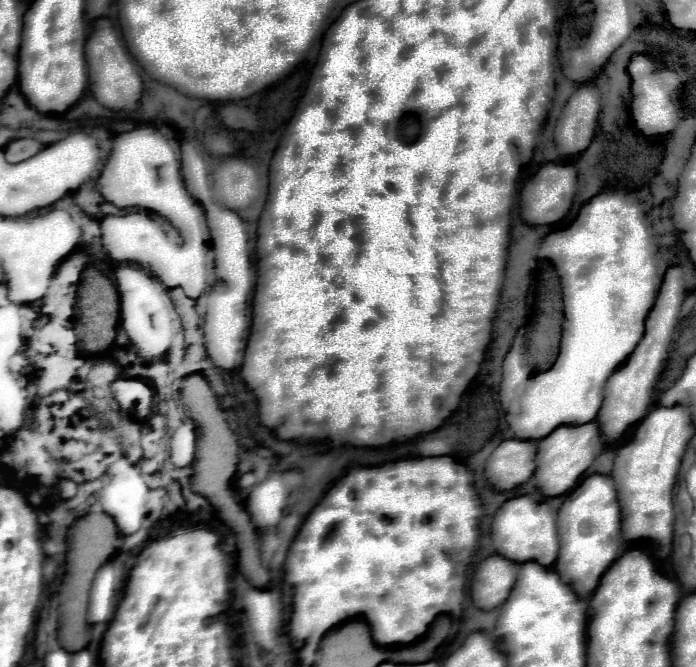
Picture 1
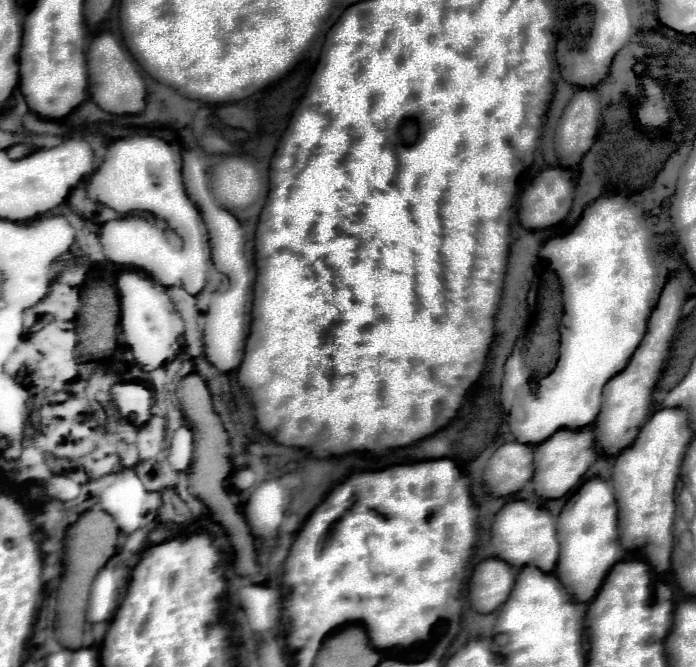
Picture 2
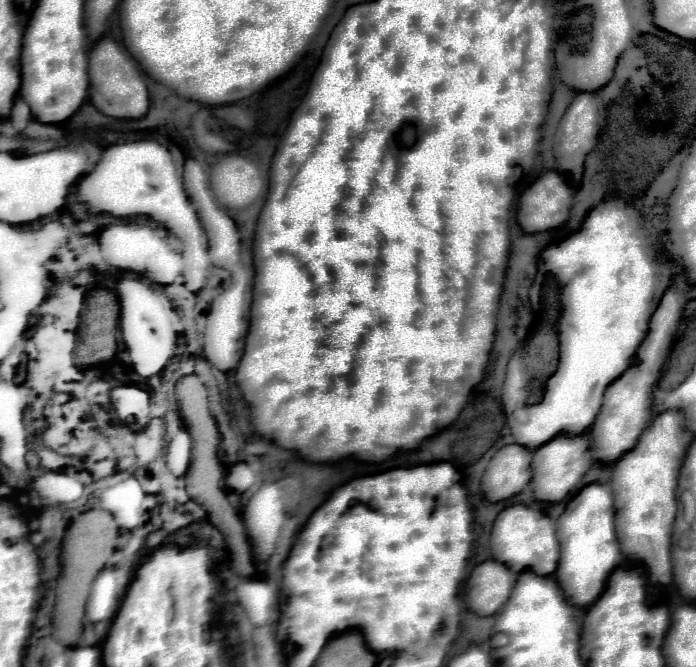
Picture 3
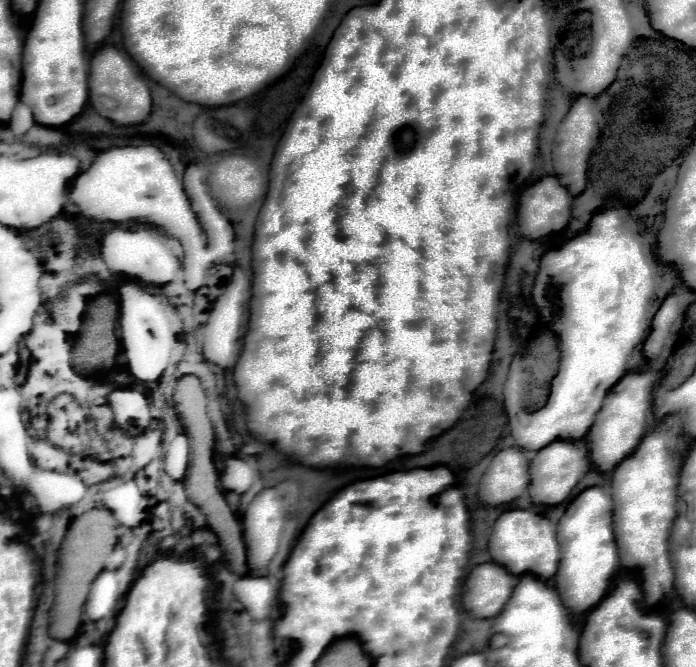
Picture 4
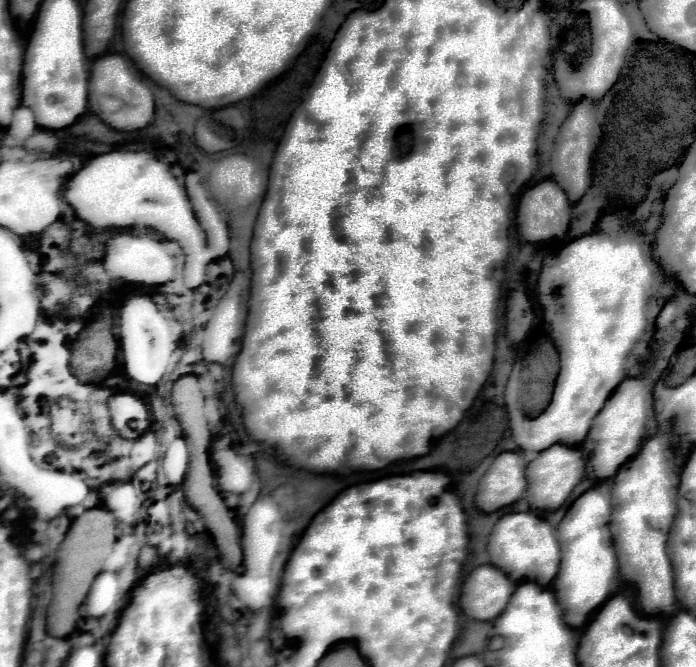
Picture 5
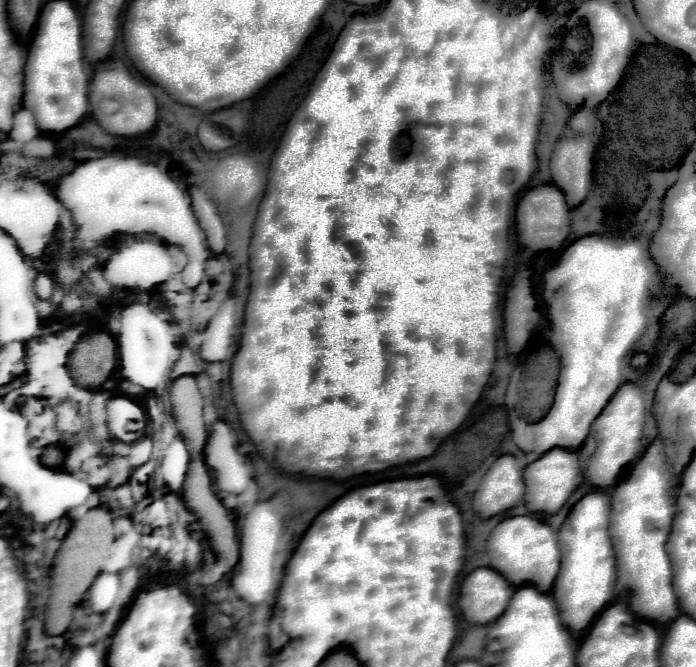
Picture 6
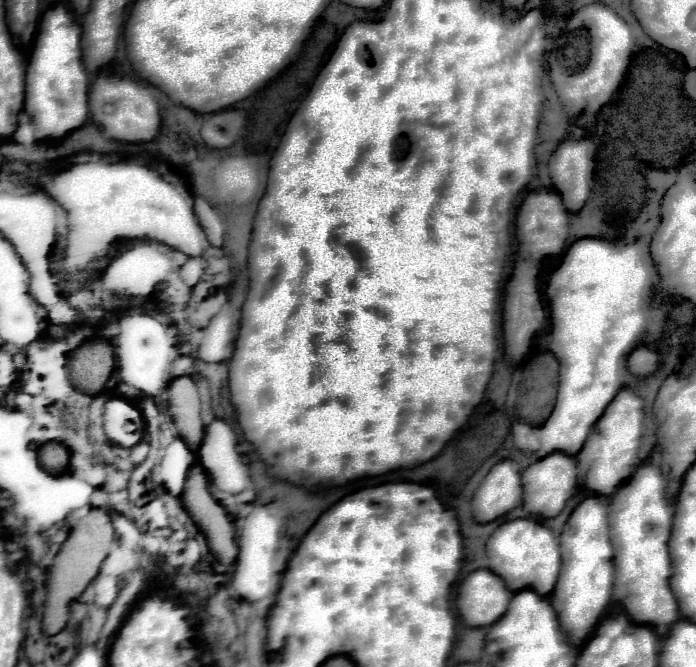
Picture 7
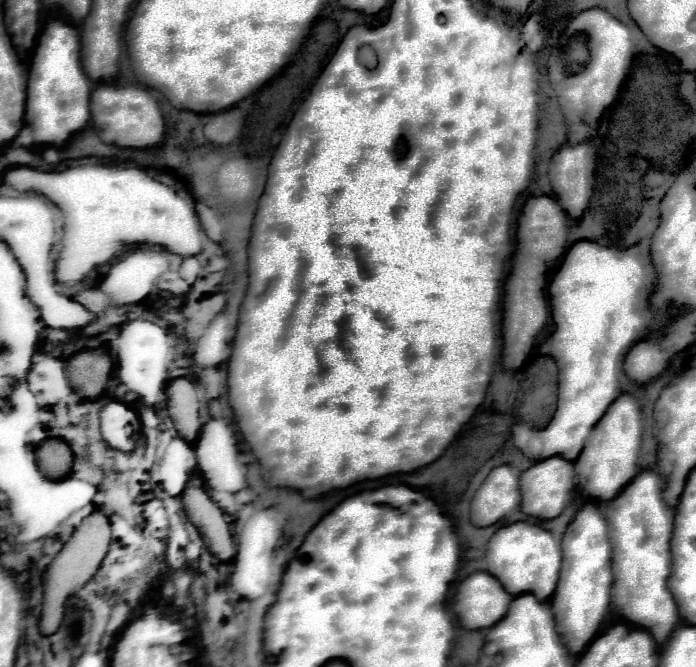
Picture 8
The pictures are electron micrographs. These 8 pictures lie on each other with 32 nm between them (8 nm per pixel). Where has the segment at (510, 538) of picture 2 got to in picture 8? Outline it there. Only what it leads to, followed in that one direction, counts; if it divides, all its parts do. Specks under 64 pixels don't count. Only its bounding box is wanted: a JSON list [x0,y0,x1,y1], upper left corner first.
[486,522,560,600]

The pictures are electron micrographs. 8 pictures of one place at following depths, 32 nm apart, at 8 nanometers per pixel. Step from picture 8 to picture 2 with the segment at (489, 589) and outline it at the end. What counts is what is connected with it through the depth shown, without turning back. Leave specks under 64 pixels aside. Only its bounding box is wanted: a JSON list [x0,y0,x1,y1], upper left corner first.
[468,558,516,614]

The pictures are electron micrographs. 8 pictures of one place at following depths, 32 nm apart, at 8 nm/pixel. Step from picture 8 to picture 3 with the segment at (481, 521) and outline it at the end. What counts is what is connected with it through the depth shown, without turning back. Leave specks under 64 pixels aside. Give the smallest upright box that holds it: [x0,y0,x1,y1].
[482,444,532,502]

